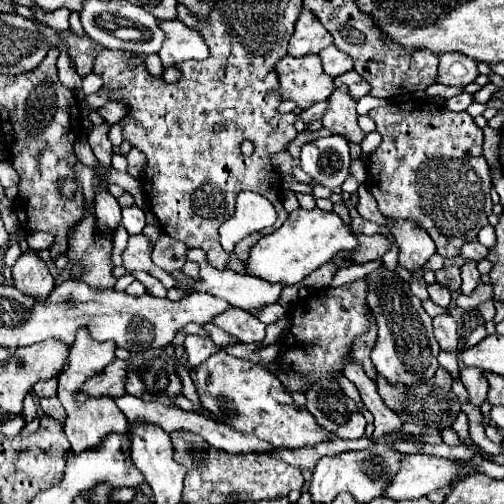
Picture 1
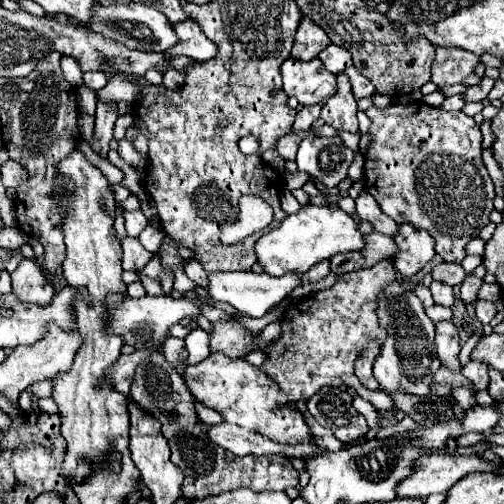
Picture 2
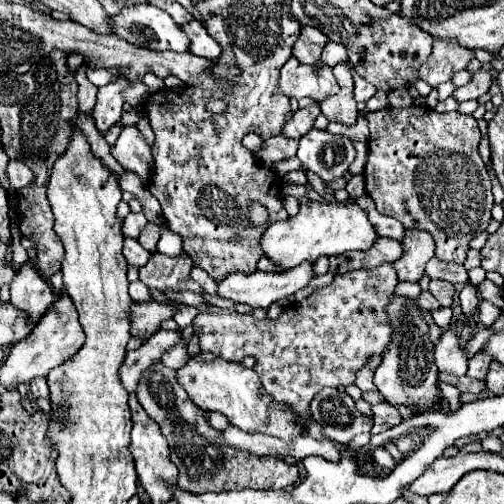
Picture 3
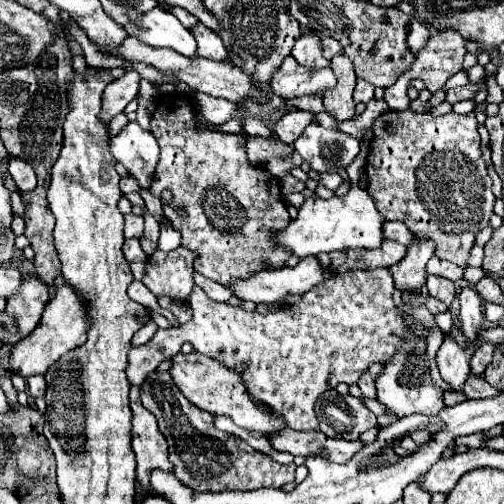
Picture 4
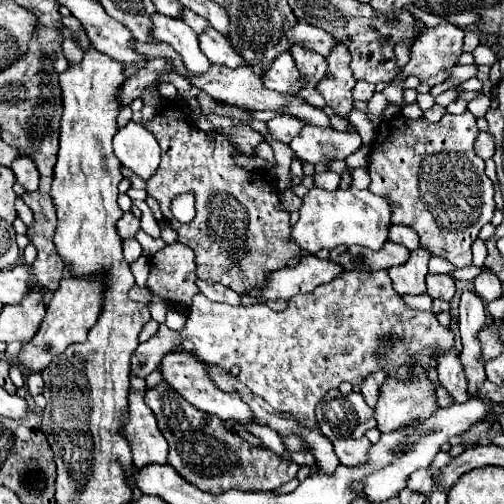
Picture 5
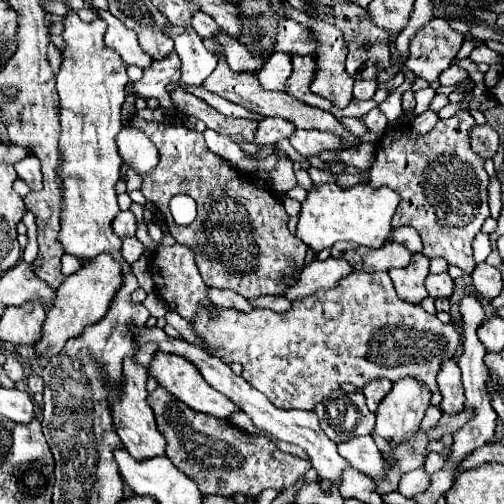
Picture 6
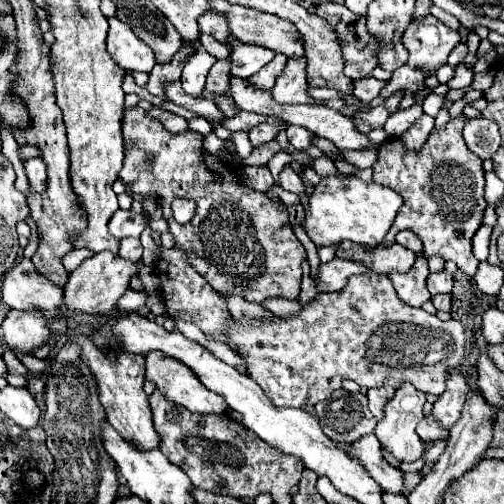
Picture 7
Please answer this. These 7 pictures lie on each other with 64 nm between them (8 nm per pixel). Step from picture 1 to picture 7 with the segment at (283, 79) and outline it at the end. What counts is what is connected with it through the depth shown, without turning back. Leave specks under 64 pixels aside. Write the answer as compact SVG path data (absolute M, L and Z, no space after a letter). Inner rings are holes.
M276 54L272 62L268 62L260 72L256 72L254 76L248 78L248 84L262 88L262 90L270 90L276 84L276 76L280 76L280 72L284 72L288 58L284 54Z

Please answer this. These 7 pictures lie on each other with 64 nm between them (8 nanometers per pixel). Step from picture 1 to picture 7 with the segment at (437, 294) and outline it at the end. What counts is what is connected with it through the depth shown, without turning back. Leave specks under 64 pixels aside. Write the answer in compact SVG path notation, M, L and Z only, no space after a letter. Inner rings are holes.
M446 270L430 274L428 280L426 280L428 292L430 292L432 296L436 296L436 294L450 294L450 292L452 292L452 282L454 282L454 280L452 280L452 276L450 276Z

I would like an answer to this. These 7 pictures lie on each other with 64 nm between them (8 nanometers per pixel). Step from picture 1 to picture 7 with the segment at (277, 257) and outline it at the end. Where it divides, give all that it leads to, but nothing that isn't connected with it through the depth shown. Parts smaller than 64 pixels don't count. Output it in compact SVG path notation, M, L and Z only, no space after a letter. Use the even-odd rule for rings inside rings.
M326 176L308 198L302 228L318 248L338 244L342 240L352 240L362 246L378 246L390 230L400 206L402 198L398 196L398 192L384 188L382 184L366 184L356 176Z

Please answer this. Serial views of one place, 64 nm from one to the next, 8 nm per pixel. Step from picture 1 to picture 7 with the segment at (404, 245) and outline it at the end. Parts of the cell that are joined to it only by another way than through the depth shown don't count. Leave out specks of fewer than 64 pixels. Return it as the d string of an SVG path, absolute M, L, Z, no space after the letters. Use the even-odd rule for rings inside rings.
M420 254L420 256L416 256L416 262L408 272L404 272L404 274L390 272L388 276L390 276L400 300L404 300L410 306L422 306L424 302L430 300L430 292L426 290L428 274L430 274L428 262Z

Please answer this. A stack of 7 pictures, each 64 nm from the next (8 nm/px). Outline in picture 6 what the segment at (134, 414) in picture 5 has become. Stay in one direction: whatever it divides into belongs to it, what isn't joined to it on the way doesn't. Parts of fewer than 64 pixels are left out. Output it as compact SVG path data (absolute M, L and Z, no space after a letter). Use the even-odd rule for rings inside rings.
M124 360L124 386L120 388L120 392L114 392L110 396L116 432L118 432L120 440L124 442L126 450L130 452L130 456L136 460L148 460L152 456L164 456L164 450L166 450L166 440L158 432L154 412L146 402L146 396L148 396L146 378L148 378L148 374L140 364L136 364L134 360Z

